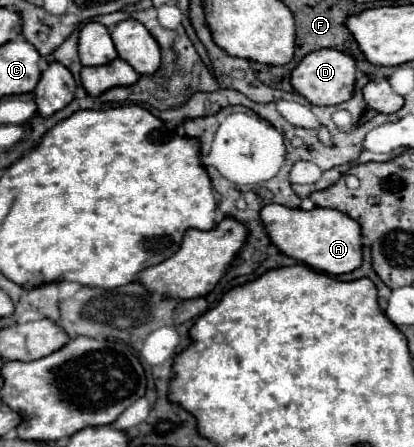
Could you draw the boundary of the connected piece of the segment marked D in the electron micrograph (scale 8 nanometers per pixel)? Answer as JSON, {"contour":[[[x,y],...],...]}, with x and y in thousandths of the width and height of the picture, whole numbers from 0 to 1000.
{"contour":[[[768,110],[744,119],[705,159],[705,195],[739,217],[754,235],[812,235],[845,221],[860,181],[860,141],[845,123],[812,110]]]}

